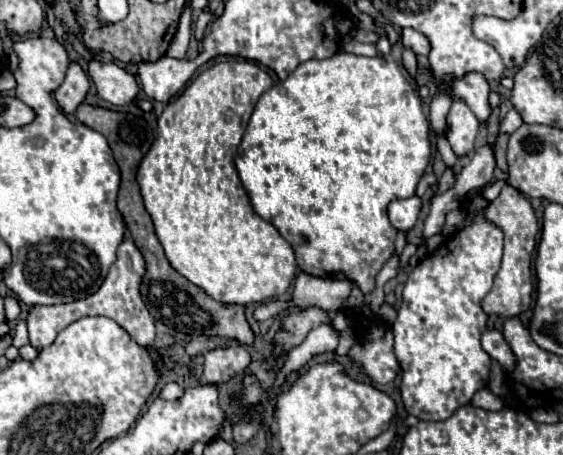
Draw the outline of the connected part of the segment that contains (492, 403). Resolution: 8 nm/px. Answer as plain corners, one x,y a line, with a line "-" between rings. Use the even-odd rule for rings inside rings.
482,388
474,394
472,406
480,406
482,410
502,410
504,408
502,400
496,394
492,394
488,388

